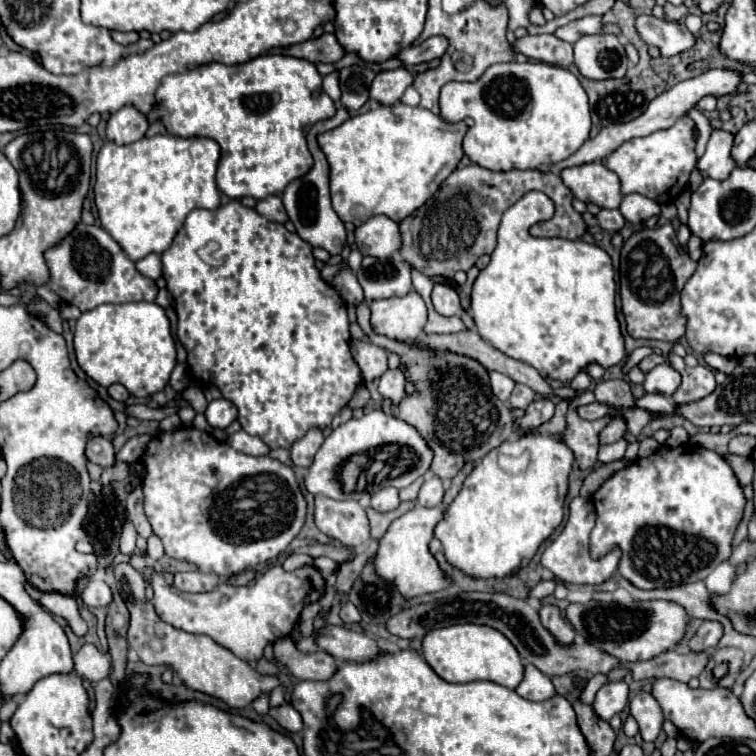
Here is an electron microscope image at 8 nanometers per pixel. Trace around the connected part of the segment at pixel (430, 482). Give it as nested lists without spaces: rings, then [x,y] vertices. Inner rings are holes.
[[[429,475],[429,477],[425,479],[421,491],[419,491],[419,499],[417,499],[417,501],[419,501],[419,505],[423,505],[423,507],[435,507],[435,505],[441,503],[443,493],[445,493],[443,481],[441,481],[439,477],[435,477],[435,475]]]

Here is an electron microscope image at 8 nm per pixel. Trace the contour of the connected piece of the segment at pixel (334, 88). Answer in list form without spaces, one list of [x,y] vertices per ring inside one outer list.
[[[333,71],[329,75],[323,77],[323,91],[335,101],[339,103],[339,97],[341,97],[341,87],[339,87],[339,71]]]

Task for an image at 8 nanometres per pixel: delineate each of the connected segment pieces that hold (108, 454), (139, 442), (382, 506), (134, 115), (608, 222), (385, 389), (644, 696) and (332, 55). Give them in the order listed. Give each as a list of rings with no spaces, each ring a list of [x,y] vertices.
[[[91,437],[87,443],[87,457],[89,461],[101,465],[101,467],[113,467],[115,465],[115,451],[109,439],[105,437]]]
[[[147,435],[131,437],[131,439],[125,443],[125,447],[117,453],[117,461],[125,461],[125,463],[133,463],[133,461],[137,461],[137,459],[143,455],[143,451],[145,451],[147,441],[149,441]]]
[[[383,487],[383,489],[381,489],[379,493],[375,493],[373,499],[371,499],[371,507],[373,507],[375,511],[381,511],[381,513],[393,511],[399,503],[401,503],[401,501],[399,501],[399,491],[397,491],[395,487]]]
[[[127,105],[115,115],[111,115],[107,123],[107,139],[115,141],[117,145],[127,145],[137,139],[143,139],[147,129],[149,129],[147,115],[139,113],[133,105]]]
[[[601,209],[595,217],[597,217],[599,227],[609,233],[617,233],[625,225],[625,219],[623,219],[621,211],[617,211],[617,209]]]
[[[389,369],[383,373],[383,377],[379,379],[379,387],[377,391],[381,393],[383,399],[389,399],[391,403],[399,403],[401,397],[405,395],[405,379],[403,379],[403,373],[399,369]]]
[[[639,691],[631,699],[629,707],[631,707],[631,715],[639,723],[641,737],[645,741],[655,741],[657,735],[661,733],[661,725],[663,725],[663,711],[661,711],[659,703],[655,701],[655,697],[647,691]]]
[[[331,33],[321,35],[321,39],[309,39],[305,43],[301,43],[301,45],[293,45],[293,47],[279,49],[279,51],[285,53],[285,55],[291,55],[291,57],[307,59],[311,63],[317,63],[317,61],[337,63],[347,53],[339,41],[335,45],[335,35],[331,35]]]

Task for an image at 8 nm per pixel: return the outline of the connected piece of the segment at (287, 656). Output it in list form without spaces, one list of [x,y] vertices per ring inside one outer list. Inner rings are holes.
[[[283,637],[275,641],[273,647],[273,659],[281,665],[287,667],[287,671],[295,679],[311,679],[311,681],[325,681],[329,679],[337,663],[335,659],[325,653],[325,651],[315,651],[315,653],[303,653],[293,645],[291,637]]]

